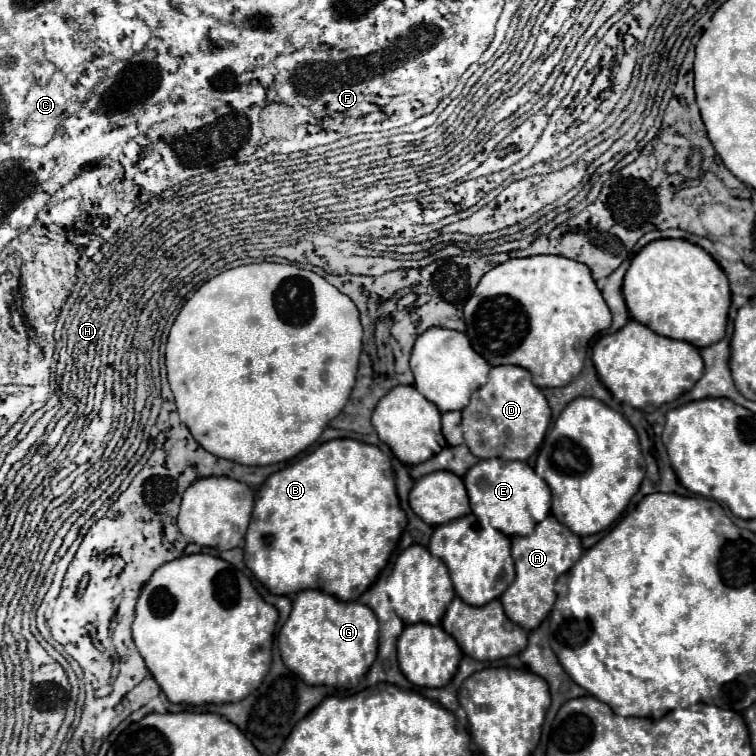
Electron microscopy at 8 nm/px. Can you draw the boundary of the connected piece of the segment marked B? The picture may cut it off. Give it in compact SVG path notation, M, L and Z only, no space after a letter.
M351 438L329 440L295 464L271 474L257 490L245 534L243 562L271 594L293 596L301 590L321 590L349 602L357 600L377 580L405 528L407 516L399 508L389 456L377 446Z

